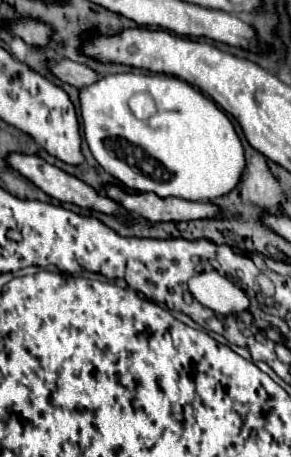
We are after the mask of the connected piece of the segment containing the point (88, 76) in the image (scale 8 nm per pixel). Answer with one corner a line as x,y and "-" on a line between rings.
57,60
57,62
45,62
47,70
57,76
61,82
67,82
75,88
83,88
89,86
93,82
97,82
101,76
97,72
93,72
89,66
85,64
77,64
71,60

